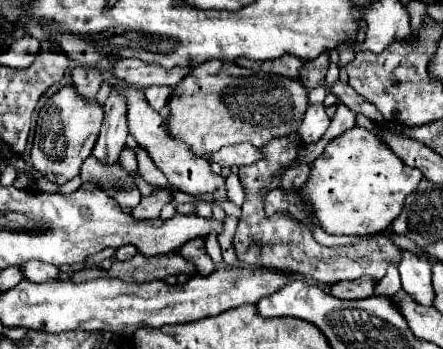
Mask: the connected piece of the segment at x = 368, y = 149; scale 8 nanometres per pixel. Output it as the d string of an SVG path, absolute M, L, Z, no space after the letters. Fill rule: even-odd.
M354 126L352 130L336 136L322 152L320 158L314 160L310 168L310 178L306 188L302 190L304 198L314 206L314 216L322 224L328 234L344 234L344 236L370 236L376 232L384 232L390 228L392 220L400 214L404 198L416 190L418 182L424 174L416 168L404 164L374 132Z

